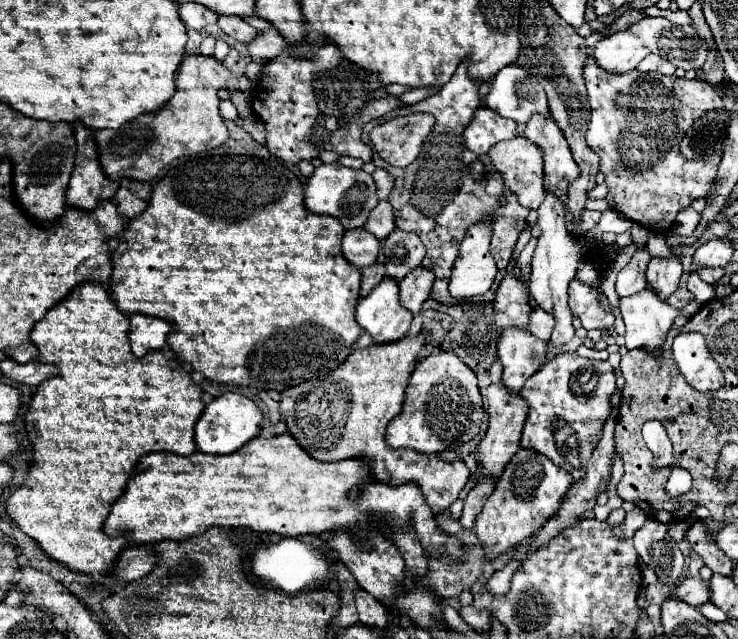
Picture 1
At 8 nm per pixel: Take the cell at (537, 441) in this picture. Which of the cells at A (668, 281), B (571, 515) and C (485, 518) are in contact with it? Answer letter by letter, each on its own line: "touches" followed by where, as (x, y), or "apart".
A: apart
B: touches (599, 437)
C: touches (550, 459)

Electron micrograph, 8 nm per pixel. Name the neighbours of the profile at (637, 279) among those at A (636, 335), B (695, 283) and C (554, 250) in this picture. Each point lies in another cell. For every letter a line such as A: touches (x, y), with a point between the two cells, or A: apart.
A: touches (633, 293)
B: apart
C: apart

